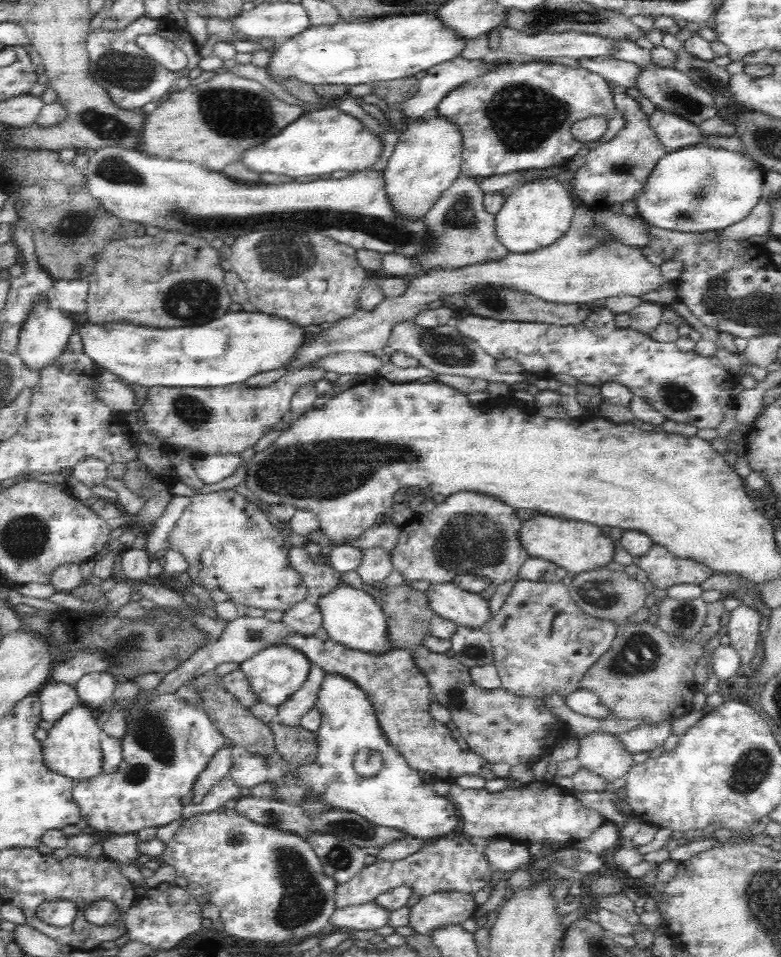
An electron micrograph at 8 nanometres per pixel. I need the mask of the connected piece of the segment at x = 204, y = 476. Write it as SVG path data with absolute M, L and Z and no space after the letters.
M218 454L218 456L208 456L204 460L202 457L197 457L194 470L204 485L212 485L233 475L243 463L247 462L238 454Z

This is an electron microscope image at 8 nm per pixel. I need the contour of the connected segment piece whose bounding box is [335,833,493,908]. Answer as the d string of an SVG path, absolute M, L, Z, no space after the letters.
M464 834L438 838L435 842L424 844L418 852L400 860L369 860L366 866L348 882L337 885L335 907L360 906L374 903L378 895L384 894L397 886L408 885L420 896L454 890L473 895L490 883L493 870L486 855L476 850Z

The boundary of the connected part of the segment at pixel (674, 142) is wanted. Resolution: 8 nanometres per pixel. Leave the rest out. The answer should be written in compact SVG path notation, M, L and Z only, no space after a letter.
M656 109L650 114L649 126L670 153L692 147L702 140L701 130L696 125L664 109Z

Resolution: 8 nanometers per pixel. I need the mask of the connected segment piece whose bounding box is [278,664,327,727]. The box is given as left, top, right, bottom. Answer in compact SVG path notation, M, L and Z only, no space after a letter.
M313 664L309 670L306 682L288 700L278 707L278 717L282 726L296 727L302 717L315 706L317 694L327 671L320 665Z

